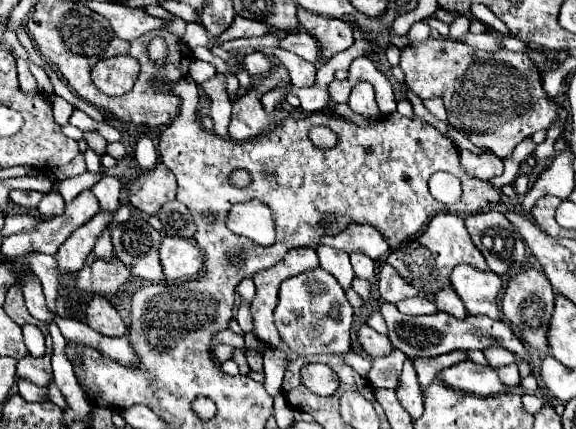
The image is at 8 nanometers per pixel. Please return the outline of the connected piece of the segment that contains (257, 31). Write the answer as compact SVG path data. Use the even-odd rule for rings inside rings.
M236 17L232 21L232 25L214 41L214 45L220 45L220 43L230 41L230 39L240 39L240 37L260 37L260 35L266 35L266 33L268 33L268 27L264 27L262 23L250 21L250 19L244 19L244 17Z

